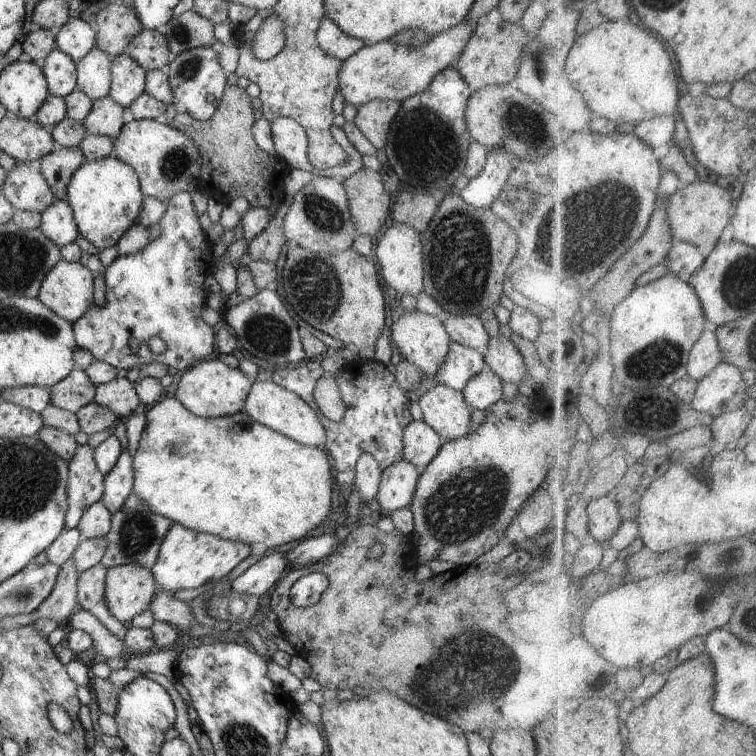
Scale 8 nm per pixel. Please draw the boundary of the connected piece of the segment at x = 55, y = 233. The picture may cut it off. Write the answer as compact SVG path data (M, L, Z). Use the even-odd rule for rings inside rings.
M55 199L46 210L40 213L40 216L39 228L48 240L52 240L59 247L76 240L79 230L68 201Z

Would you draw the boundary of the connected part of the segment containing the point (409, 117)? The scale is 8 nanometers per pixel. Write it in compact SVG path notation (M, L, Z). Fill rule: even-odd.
M452 66L438 72L426 90L412 95L400 104L396 118L390 124L386 142L386 156L398 178L414 190L434 192L450 188L466 168L471 142L464 120L471 95L470 84Z

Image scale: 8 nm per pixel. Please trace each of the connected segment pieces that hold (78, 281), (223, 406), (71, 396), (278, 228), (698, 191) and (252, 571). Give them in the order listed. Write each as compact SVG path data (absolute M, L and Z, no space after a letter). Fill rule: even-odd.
M61 258L45 274L37 298L54 314L73 323L93 306L94 278L86 266Z
M220 359L204 360L200 364L194 365L180 378L175 397L186 410L196 416L222 418L244 412L244 403L250 394L252 383L252 380L238 367L231 368Z
M75 368L64 380L49 387L52 405L77 413L80 408L95 399L95 386L88 375Z
M286 195L278 205L278 214L268 223L268 226L258 235L248 242L247 254L252 257L253 261L276 262L282 246L286 242L283 218L290 210L292 196Z
M701 180L687 186L681 186L670 197L668 206L670 228L674 232L676 240L691 242L696 246L702 244L719 244L722 234L733 222L734 196L732 190L726 189L711 180Z
M270 552L263 558L260 558L256 564L252 564L248 570L240 574L238 578L231 582L231 590L234 592L246 592L262 596L270 591L282 577L285 569L288 568L288 562L284 558L284 553Z

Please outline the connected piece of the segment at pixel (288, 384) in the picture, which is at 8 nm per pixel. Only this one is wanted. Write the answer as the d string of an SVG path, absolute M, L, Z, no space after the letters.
M310 361L300 368L288 368L287 366L273 372L272 382L297 394L302 400L309 402L318 412L312 397L318 379L324 374L324 368L320 362Z

